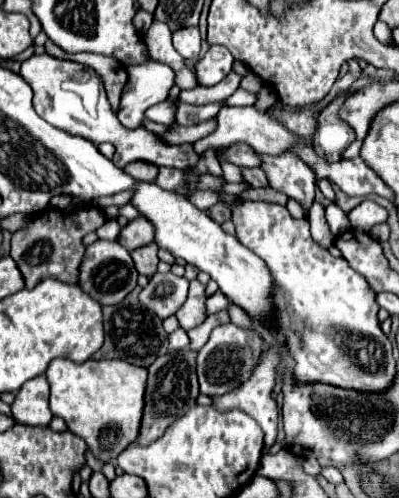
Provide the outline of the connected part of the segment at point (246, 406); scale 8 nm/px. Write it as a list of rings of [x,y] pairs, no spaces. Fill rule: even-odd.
[[[265,349],[261,355],[261,363],[257,365],[257,371],[253,371],[253,375],[247,383],[243,383],[241,387],[237,387],[221,397],[213,397],[213,407],[217,407],[217,411],[239,409],[239,411],[245,411],[249,417],[253,417],[265,433],[265,449],[269,449],[277,437],[277,405],[271,399],[271,389],[273,389],[273,385],[277,381],[277,373],[279,373],[277,361],[279,361],[277,349]]]

